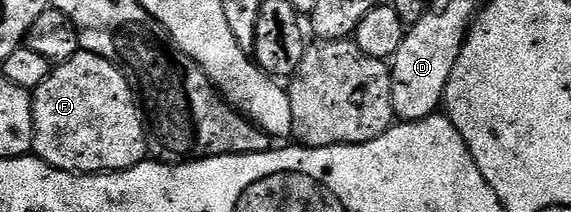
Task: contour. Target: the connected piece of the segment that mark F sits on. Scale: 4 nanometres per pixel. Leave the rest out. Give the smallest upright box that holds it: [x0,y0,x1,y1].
[32,49,149,175]

